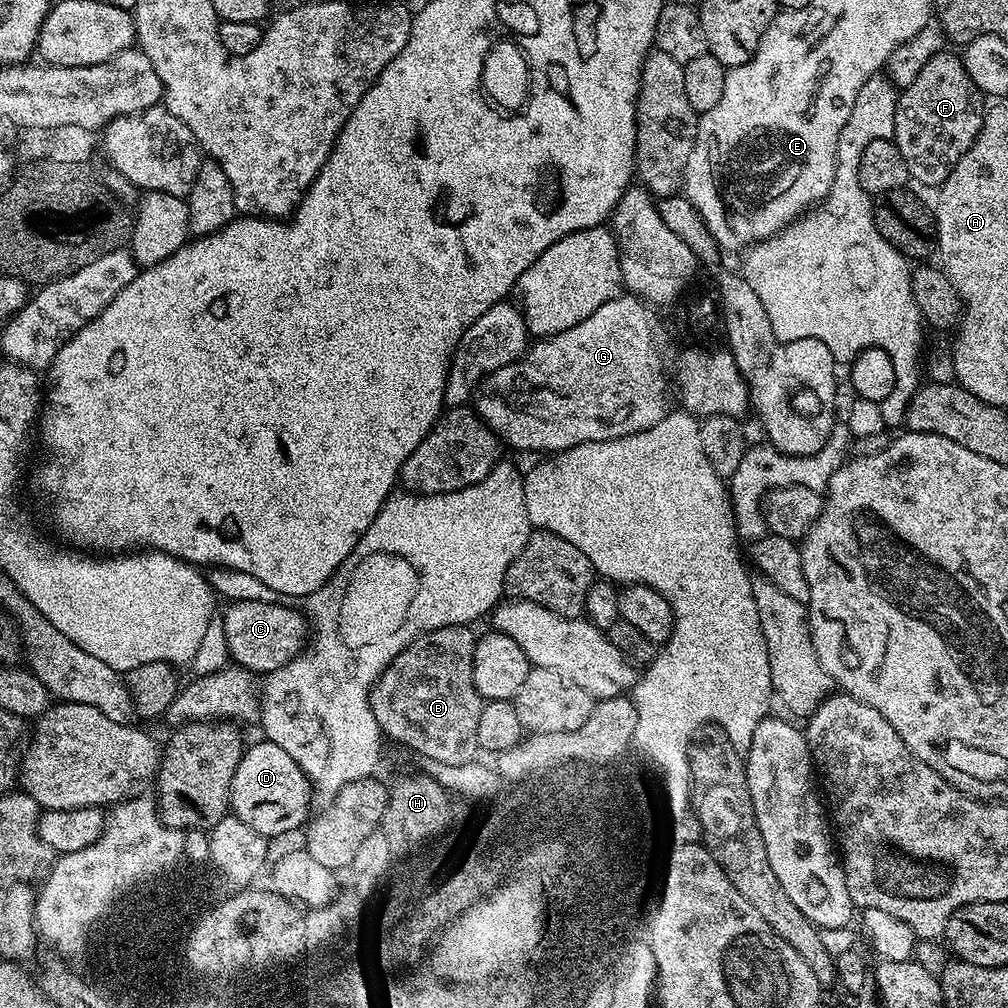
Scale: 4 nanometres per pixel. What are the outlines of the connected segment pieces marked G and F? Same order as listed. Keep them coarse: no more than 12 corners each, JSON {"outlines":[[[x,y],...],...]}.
{"outlines":[[[617,294],[474,393],[555,454],[658,426],[668,332]],[[935,55],[897,97],[909,177],[938,188],[984,125],[963,59]]]}

